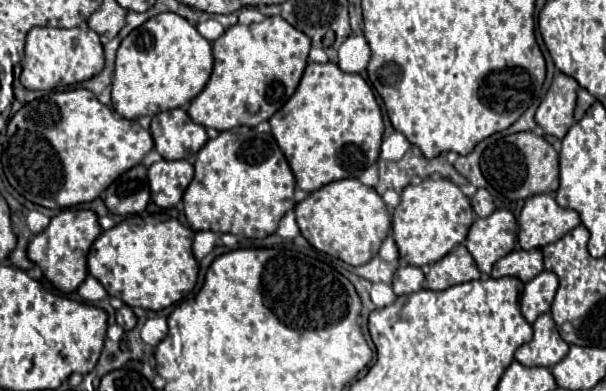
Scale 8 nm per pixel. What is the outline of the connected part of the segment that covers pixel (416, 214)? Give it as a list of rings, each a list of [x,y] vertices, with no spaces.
[[[423,179],[419,185],[407,185],[401,203],[393,211],[393,239],[401,257],[409,265],[433,265],[455,245],[463,243],[473,223],[473,207],[463,191],[449,179]]]

